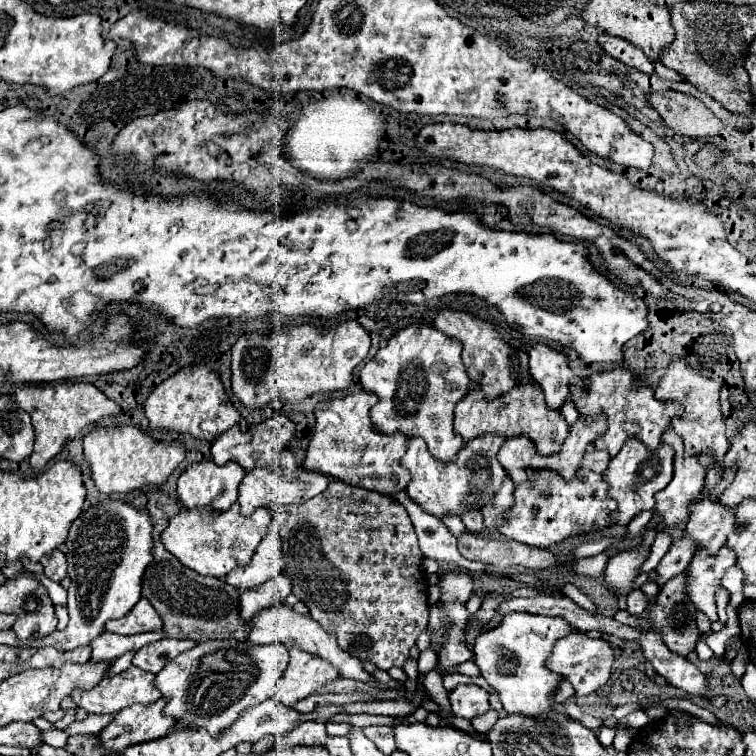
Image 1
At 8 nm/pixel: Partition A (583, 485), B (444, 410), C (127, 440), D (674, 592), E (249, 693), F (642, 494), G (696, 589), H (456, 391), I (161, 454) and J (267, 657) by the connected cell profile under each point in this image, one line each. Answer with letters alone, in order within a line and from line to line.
A
B H
C I
D
E J
F
G

